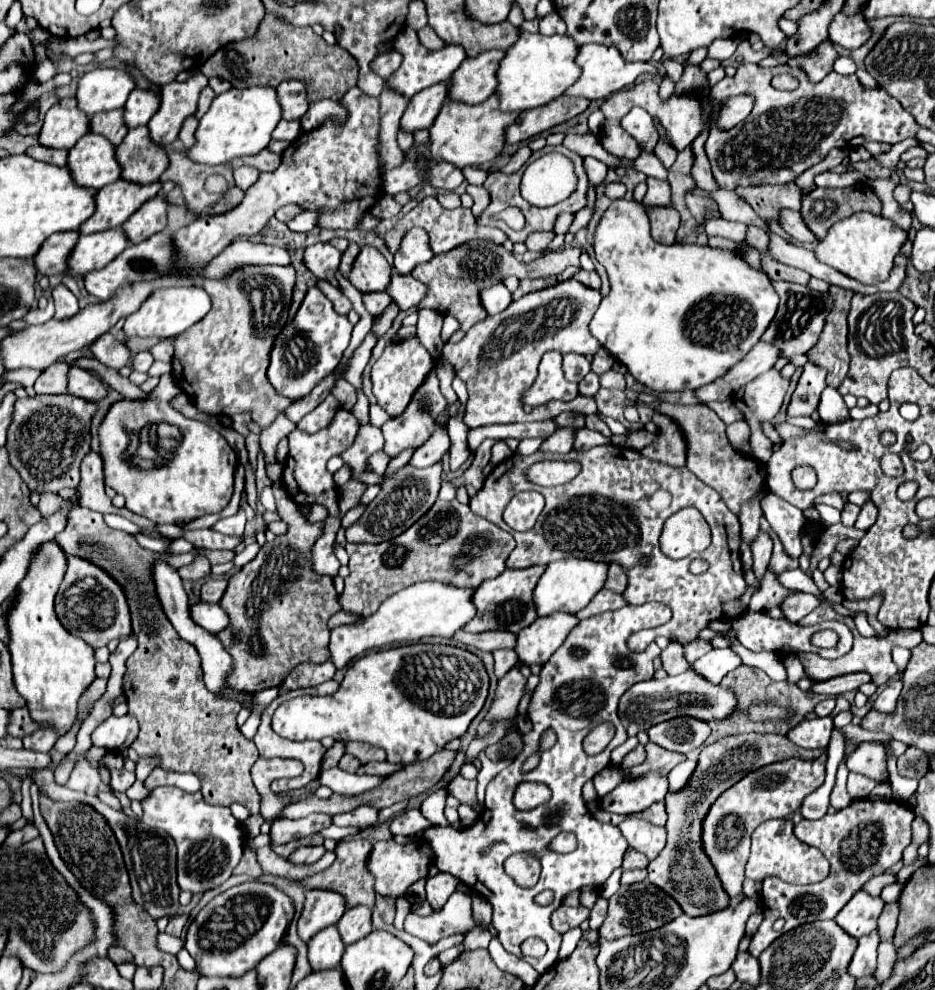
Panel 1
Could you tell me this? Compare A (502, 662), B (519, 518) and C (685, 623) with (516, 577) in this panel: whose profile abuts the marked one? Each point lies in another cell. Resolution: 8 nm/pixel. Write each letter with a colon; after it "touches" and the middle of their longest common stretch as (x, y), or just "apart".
A: apart
B: apart
C: touches (527, 566)

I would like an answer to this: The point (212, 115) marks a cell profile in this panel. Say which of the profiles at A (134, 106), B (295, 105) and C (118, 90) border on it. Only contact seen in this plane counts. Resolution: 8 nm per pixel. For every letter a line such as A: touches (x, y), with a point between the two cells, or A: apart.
A: apart
B: touches (279, 102)
C: apart

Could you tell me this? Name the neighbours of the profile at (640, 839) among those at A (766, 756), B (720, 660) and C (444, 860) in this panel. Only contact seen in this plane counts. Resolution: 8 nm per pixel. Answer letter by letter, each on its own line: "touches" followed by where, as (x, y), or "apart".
A: touches (663, 844)
B: apart
C: touches (622, 836)

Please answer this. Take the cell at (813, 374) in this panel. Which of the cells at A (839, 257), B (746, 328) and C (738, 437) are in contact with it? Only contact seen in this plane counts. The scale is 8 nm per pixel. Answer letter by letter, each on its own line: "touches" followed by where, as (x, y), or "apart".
A: apart
B: apart
C: apart

